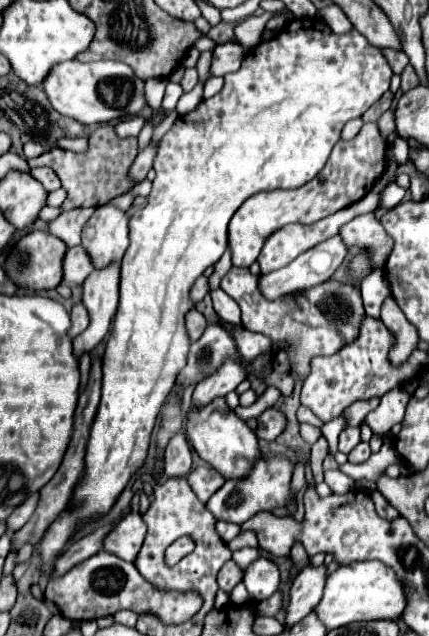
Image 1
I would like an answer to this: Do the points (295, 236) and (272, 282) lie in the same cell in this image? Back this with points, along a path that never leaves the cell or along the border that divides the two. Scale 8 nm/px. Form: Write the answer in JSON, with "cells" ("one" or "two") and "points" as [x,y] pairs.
{"cells":"two","points":[[261,274],[266,275],[286,267],[301,253],[340,234]]}

